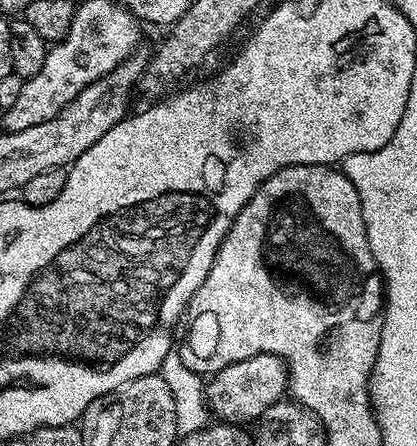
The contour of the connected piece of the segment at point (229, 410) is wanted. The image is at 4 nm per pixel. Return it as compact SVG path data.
M257 354L241 362L233 362L206 381L207 407L216 421L225 424L250 425L259 419L269 406L288 395L287 364L273 354Z

